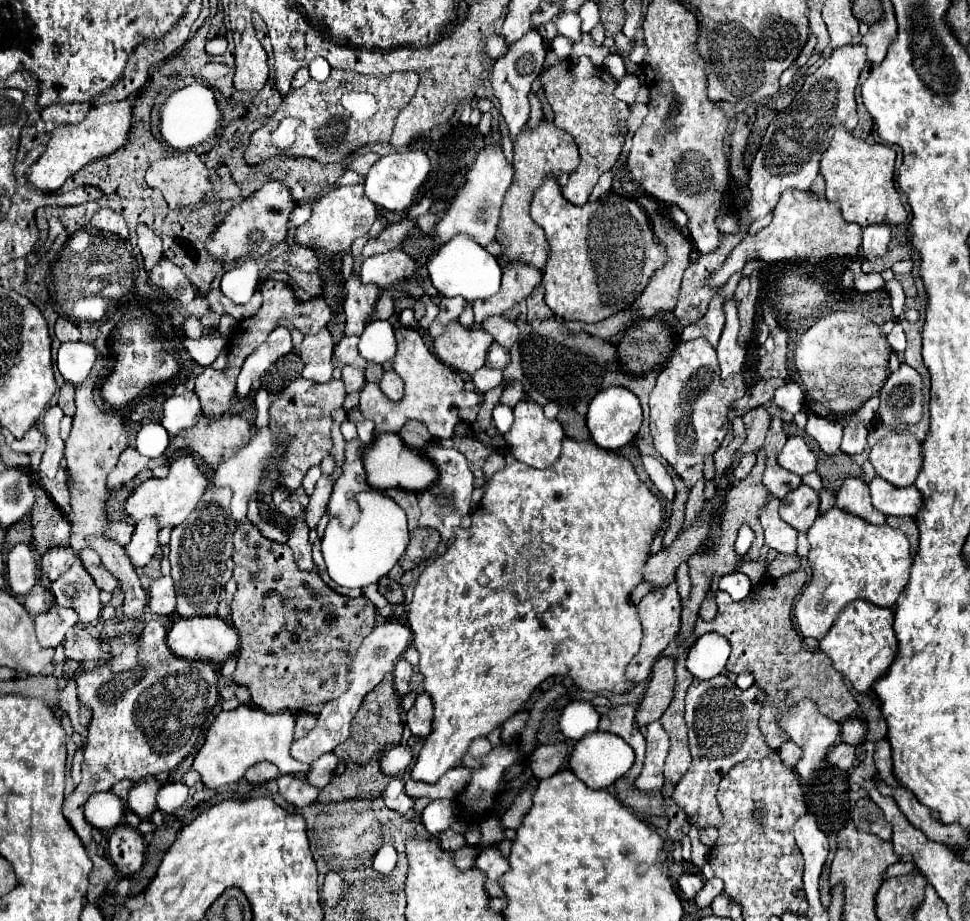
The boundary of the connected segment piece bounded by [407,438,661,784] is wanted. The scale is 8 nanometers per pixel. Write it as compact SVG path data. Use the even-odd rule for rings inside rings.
M571 438L563 440L563 452L553 468L549 470L531 470L531 466L523 462L513 462L511 466L505 466L499 470L489 486L485 488L485 494L473 512L473 524L471 528L457 528L455 530L455 542L447 548L447 552L441 558L435 558L419 576L413 602L409 604L409 626L415 636L415 648L419 652L419 672L425 676L425 692L433 700L433 728L429 738L425 738L423 748L417 756L417 762L411 768L411 778L421 780L427 784L435 784L447 770L455 768L465 752L469 750L471 742L475 738L485 738L489 732L499 728L505 720L509 720L513 714L517 714L525 702L531 698L531 692L549 676L571 676L575 684L581 690L599 692L609 690L617 694L625 694L633 688L633 684L625 676L625 668L631 662L631 658L637 654L641 644L641 622L637 616L637 606L631 602L633 588L641 582L643 568L649 560L649 546L659 530L661 524L661 502L651 490L639 480L635 474L633 464L627 458L621 458L617 452L603 450L591 440L577 442Z

